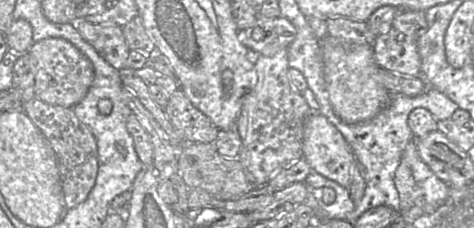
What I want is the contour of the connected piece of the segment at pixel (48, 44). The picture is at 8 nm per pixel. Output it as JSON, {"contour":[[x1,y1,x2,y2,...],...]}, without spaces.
{"contour":[[47,38,33,43,27,54,35,78,35,98,72,109,85,97,94,79,94,68,90,59,72,43,63,38]]}

